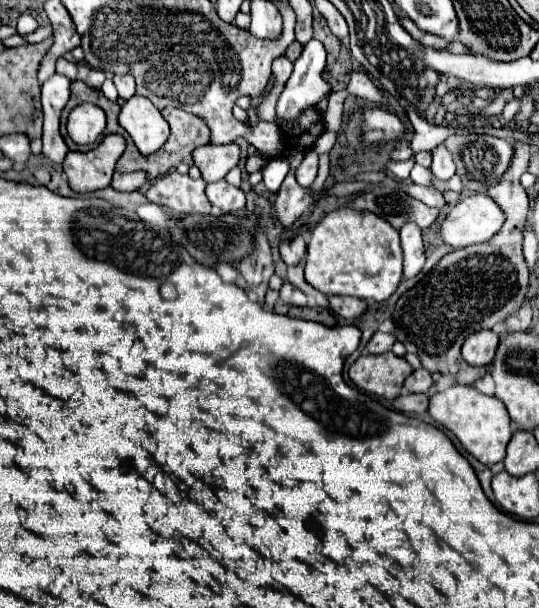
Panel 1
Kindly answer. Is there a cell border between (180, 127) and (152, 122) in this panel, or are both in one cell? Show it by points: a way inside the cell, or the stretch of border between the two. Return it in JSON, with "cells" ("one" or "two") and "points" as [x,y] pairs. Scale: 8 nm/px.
{"cells":"two","points":[[131,137],[137,149],[143,155],[152,155],[161,149],[170,135],[170,122],[164,119],[161,110]]}

